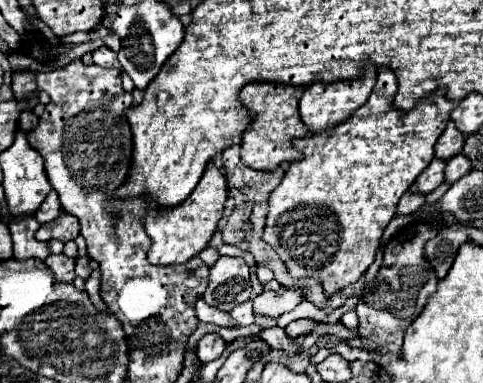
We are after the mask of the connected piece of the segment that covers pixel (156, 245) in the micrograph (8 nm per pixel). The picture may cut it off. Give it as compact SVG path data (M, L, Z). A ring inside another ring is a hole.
M212 160L208 162L196 190L182 204L174 208L160 208L160 206L156 208L156 202L152 200L148 204L148 212L144 218L146 234L152 238L152 248L148 252L150 264L164 264L164 266L184 264L190 258L194 258L198 252L202 252L208 246L216 230L216 224L224 216L226 200L228 200L226 178Z

